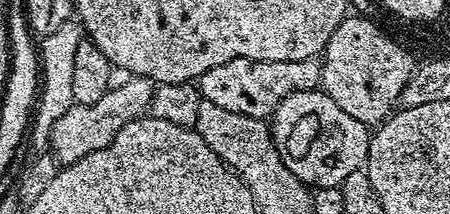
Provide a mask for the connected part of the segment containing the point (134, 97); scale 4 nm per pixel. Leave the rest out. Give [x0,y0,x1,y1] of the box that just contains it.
[49,75,153,166]

